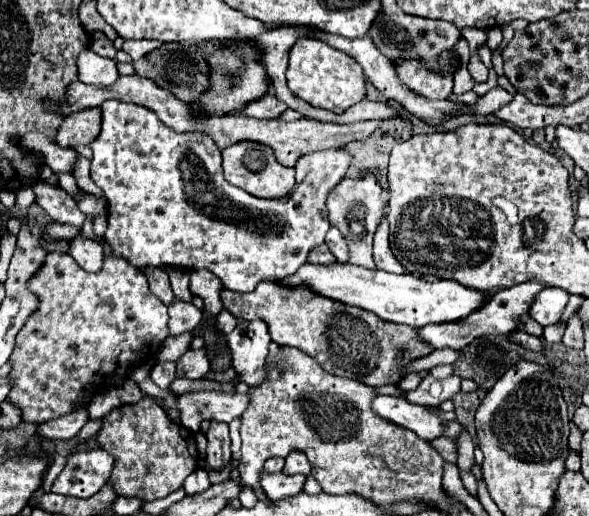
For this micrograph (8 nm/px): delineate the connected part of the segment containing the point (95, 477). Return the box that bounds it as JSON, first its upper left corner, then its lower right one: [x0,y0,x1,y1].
[52,447,112,499]

